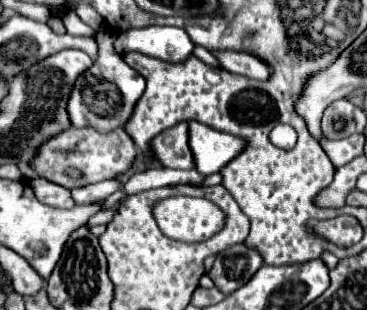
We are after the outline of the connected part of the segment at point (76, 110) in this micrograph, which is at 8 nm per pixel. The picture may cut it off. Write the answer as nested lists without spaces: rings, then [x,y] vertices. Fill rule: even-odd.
[[[103,29],[97,33],[97,59],[91,69],[77,77],[73,85],[67,101],[67,113],[75,127],[97,127],[97,131],[111,131],[113,127],[123,127],[125,119],[129,119],[133,111],[133,105],[145,91],[145,79],[135,69],[131,69],[115,51],[115,37],[117,35],[111,29]]]

